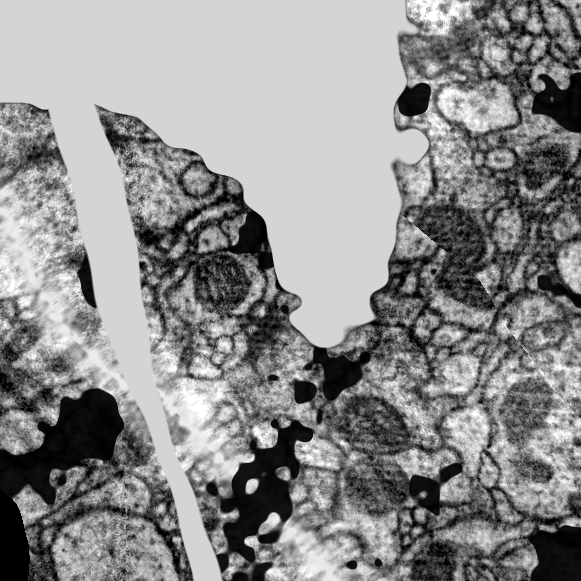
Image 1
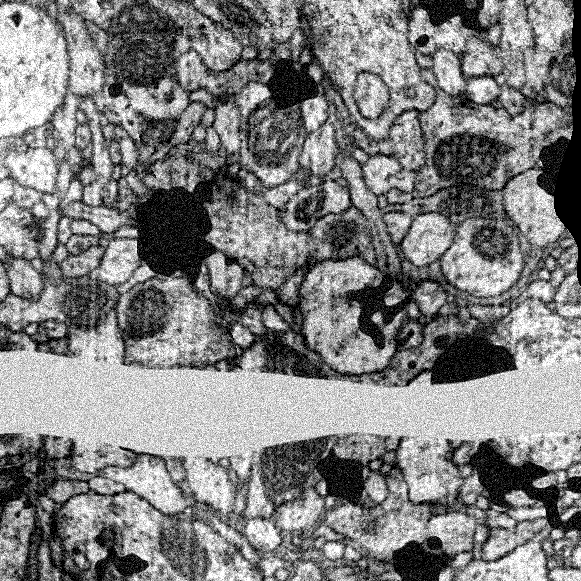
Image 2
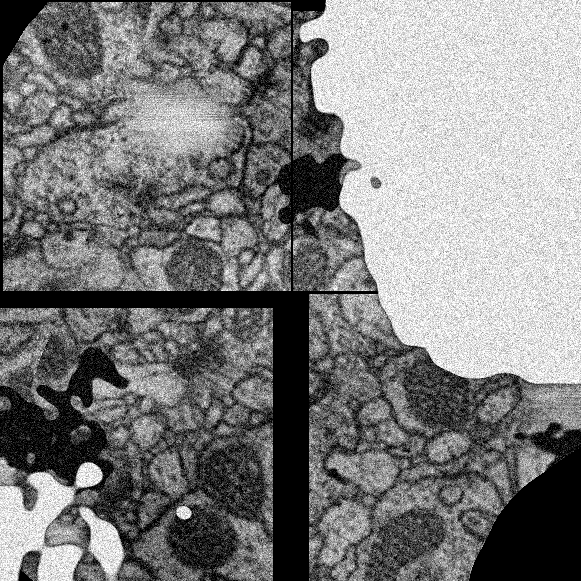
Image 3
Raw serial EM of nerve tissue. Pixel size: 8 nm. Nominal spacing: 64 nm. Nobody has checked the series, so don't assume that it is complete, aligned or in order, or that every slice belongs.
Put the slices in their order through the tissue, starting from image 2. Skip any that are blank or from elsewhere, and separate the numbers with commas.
2, 1, 3

